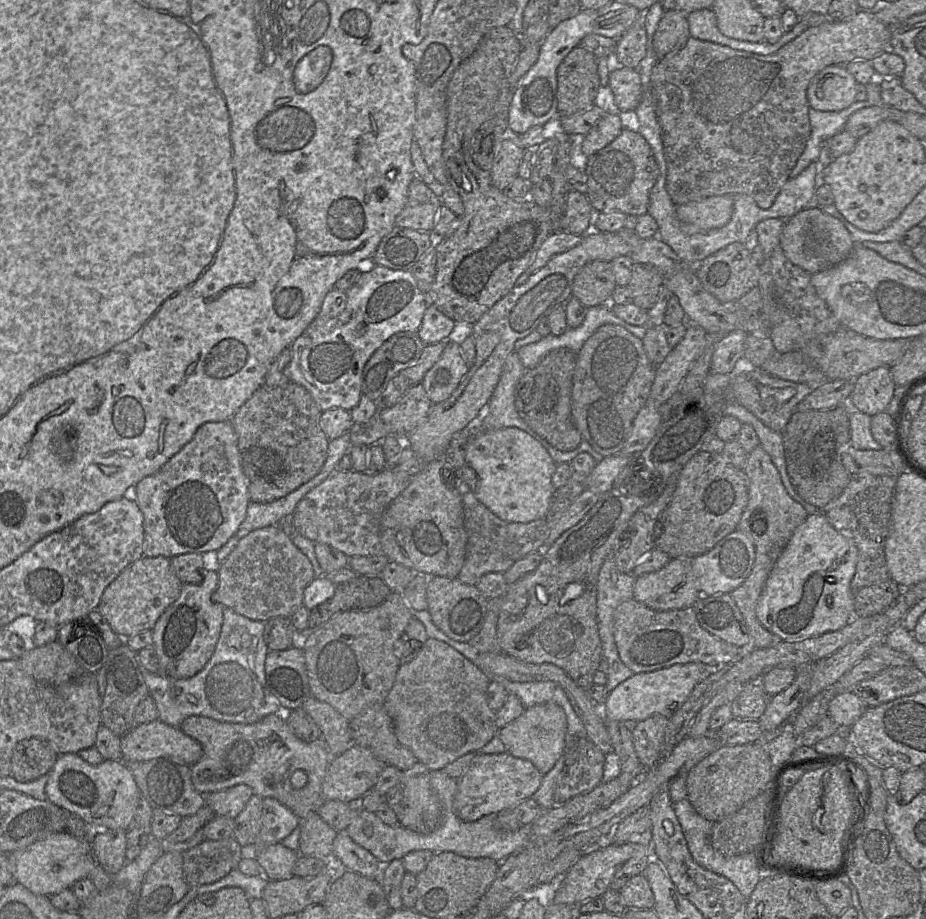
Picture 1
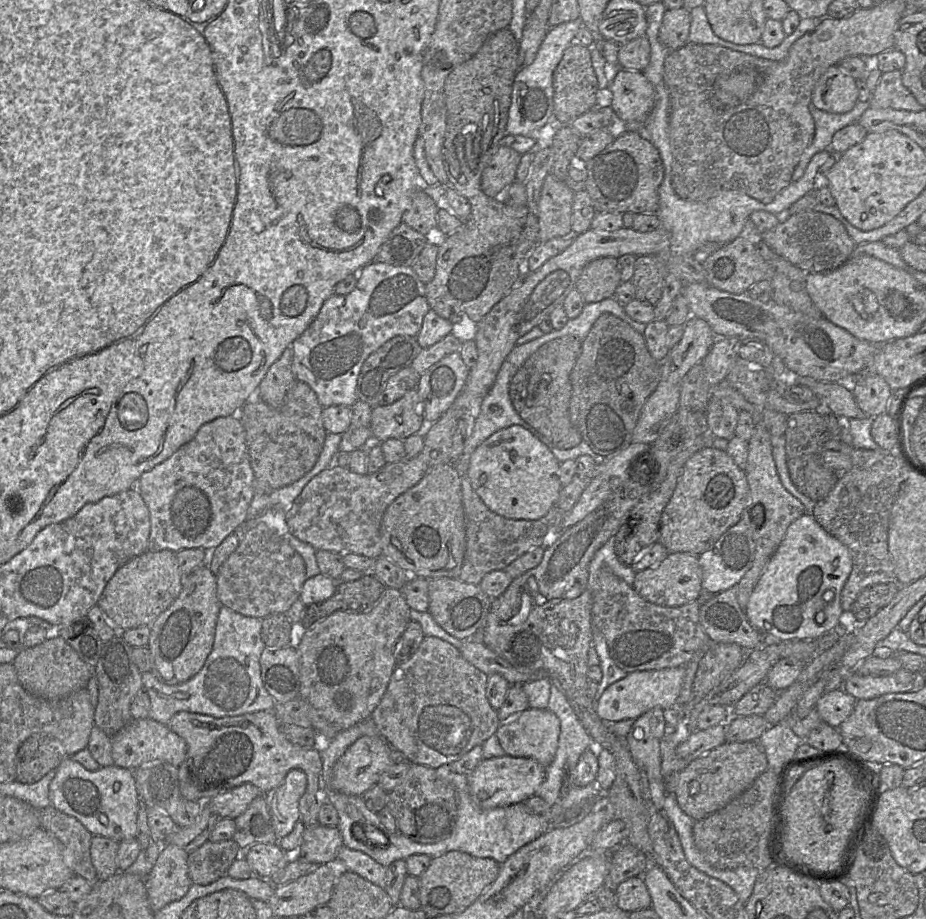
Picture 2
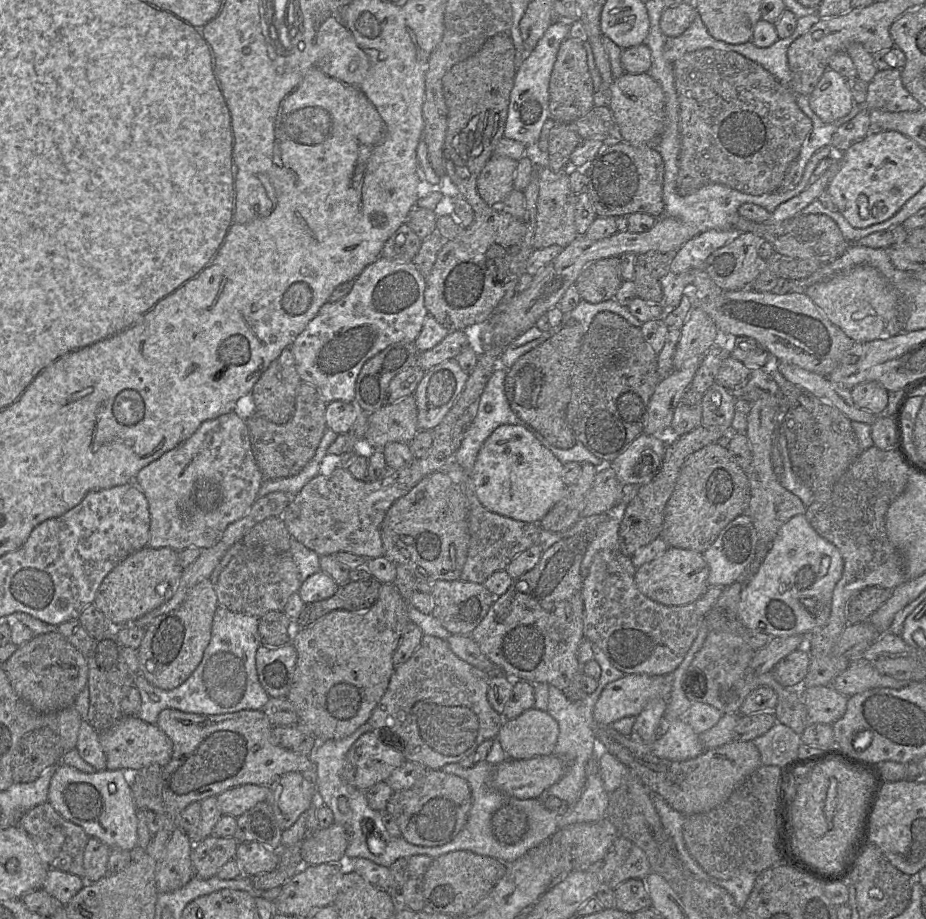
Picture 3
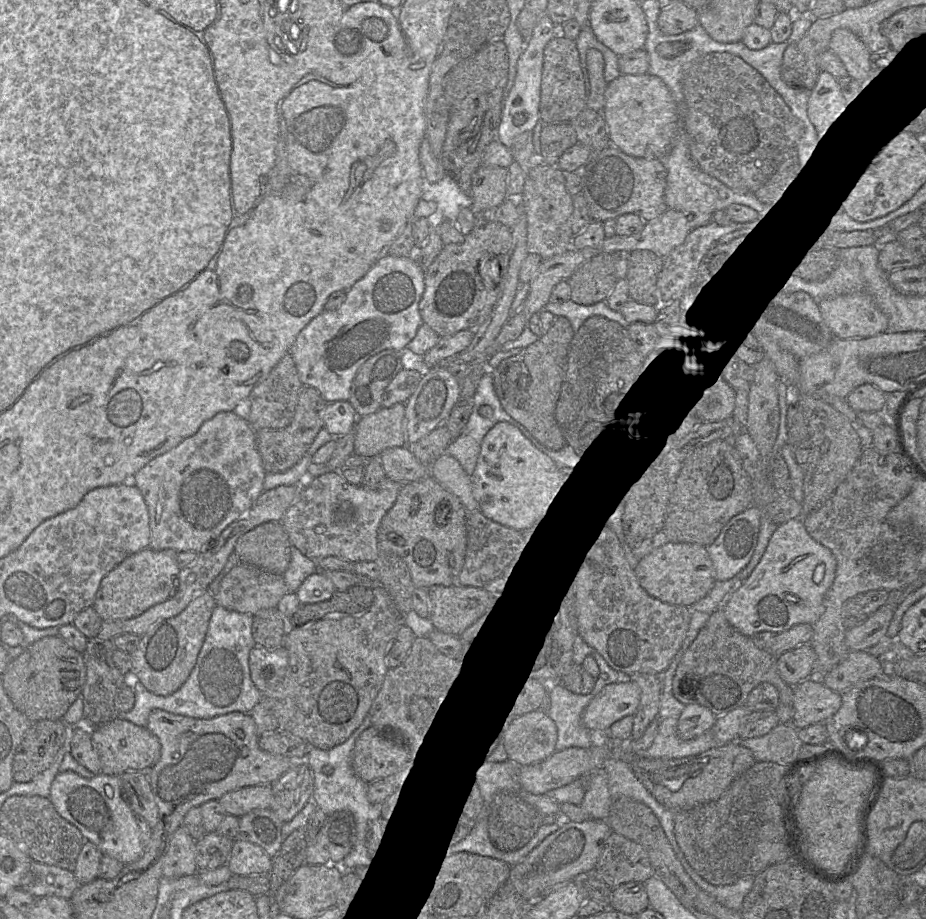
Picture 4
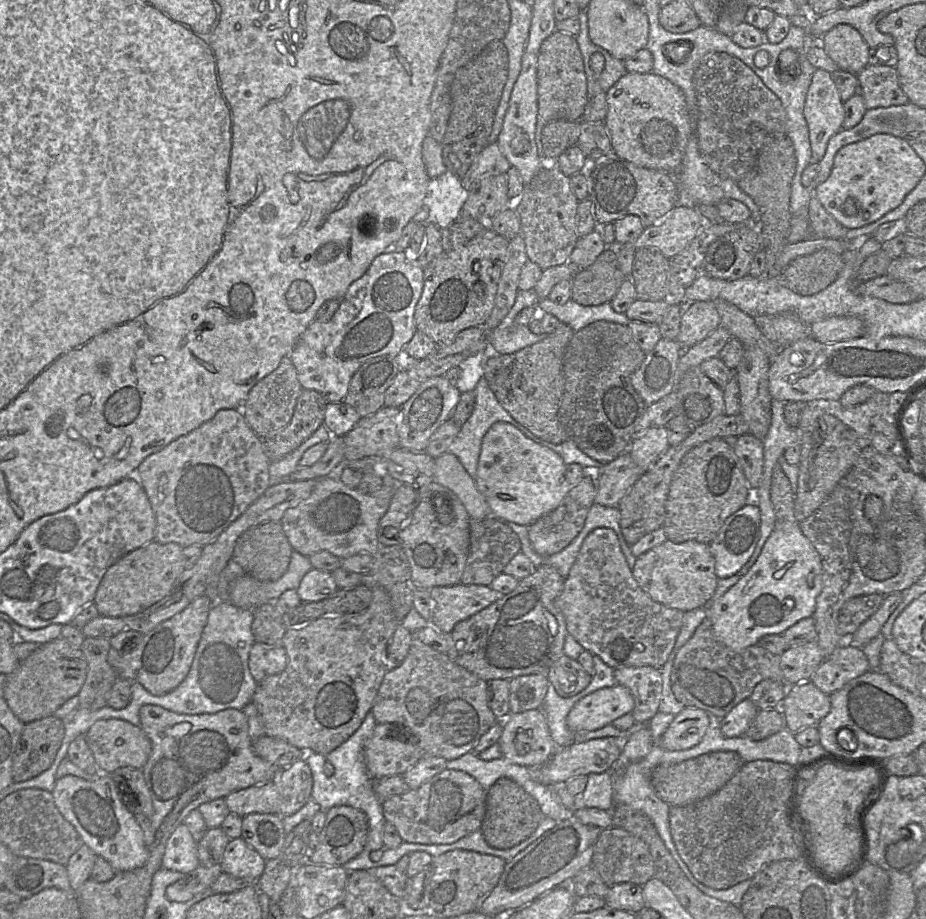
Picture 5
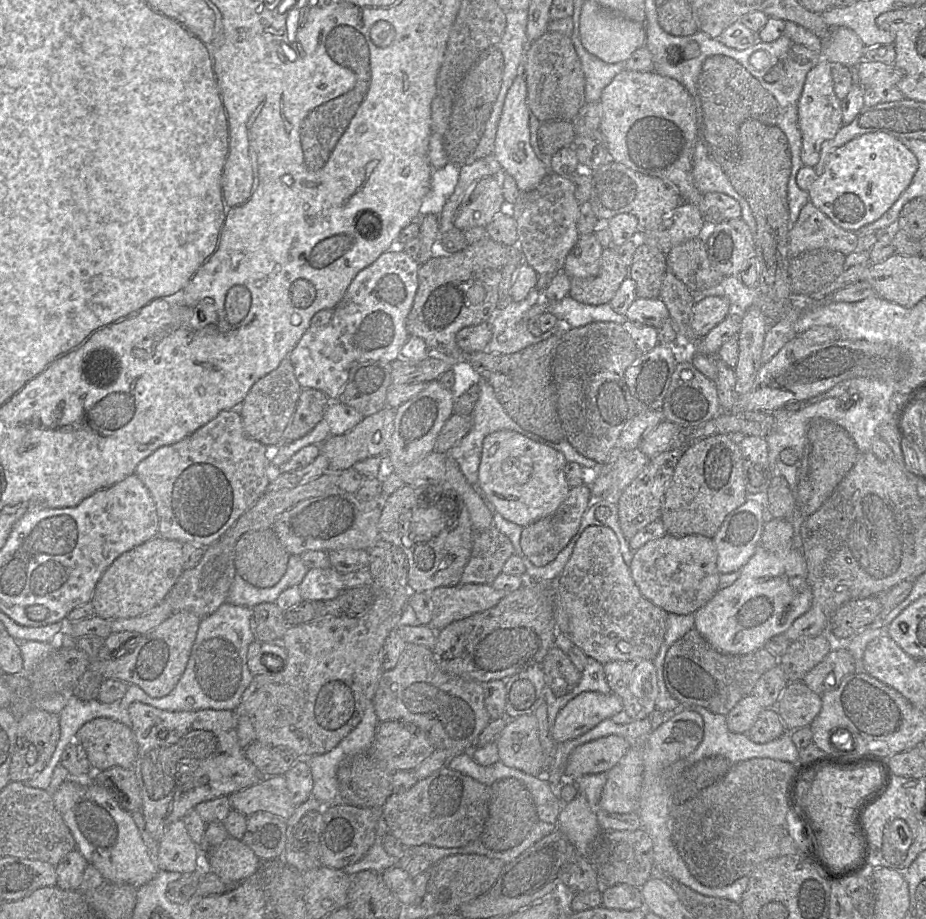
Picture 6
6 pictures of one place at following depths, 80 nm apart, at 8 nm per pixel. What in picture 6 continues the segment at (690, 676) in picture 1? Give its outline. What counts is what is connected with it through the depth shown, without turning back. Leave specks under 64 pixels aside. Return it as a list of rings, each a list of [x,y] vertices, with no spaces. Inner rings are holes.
[[[582,692],[559,711],[550,734],[555,743],[574,739],[622,710],[621,698],[613,692]]]

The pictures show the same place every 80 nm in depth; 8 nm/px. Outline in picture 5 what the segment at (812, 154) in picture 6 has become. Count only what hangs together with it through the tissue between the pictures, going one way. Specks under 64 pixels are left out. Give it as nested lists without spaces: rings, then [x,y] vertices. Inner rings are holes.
[[[816,69],[804,104],[812,160],[819,162],[832,136],[842,129],[844,102],[830,72]]]

